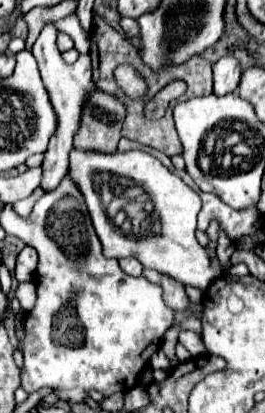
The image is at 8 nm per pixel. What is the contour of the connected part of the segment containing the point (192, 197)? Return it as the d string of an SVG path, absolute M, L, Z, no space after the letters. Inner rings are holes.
M73 149L69 173L75 179L75 183L79 183L81 191L85 195L85 203L89 207L89 215L91 215L93 227L97 231L97 237L101 239L105 257L115 257L115 259L135 257L135 259L139 259L139 263L143 267L155 269L163 275L169 275L171 279L175 279L183 285L191 285L195 289L201 289L203 293L221 277L223 271L211 259L209 251L205 247L201 247L199 241L195 239L197 213L201 209L199 195L191 187L187 187L177 175L173 175L159 159L155 159L153 155L149 155L145 151L127 151L127 153L103 155L103 153L95 153L95 151L75 151ZM99 173L109 173L109 175L117 175L117 177L131 177L151 195L153 205L155 205L153 211L155 211L157 219L153 219L153 225L149 227L145 237L137 239L133 235L121 233L111 223L111 219L105 215L99 191L95 187L95 177Z

